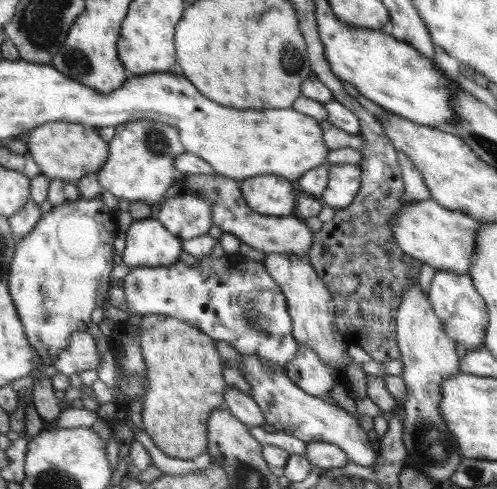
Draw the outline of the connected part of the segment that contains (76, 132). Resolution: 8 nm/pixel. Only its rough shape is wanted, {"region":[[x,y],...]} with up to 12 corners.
{"region":[[50,121],[28,154],[50,180],[97,174],[109,144],[89,126]]}

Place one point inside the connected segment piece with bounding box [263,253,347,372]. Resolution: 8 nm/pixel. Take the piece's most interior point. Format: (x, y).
(310, 305)

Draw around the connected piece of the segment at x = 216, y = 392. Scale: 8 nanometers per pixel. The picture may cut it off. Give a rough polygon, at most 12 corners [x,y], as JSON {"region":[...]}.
{"region":[[171,316],[133,319],[144,430],[166,456],[207,452],[225,406],[215,341]]}

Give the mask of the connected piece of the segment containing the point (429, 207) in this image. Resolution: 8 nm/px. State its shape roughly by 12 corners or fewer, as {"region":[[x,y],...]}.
{"region":[[436,200],[406,204],[390,230],[402,252],[469,274],[480,221]]}

